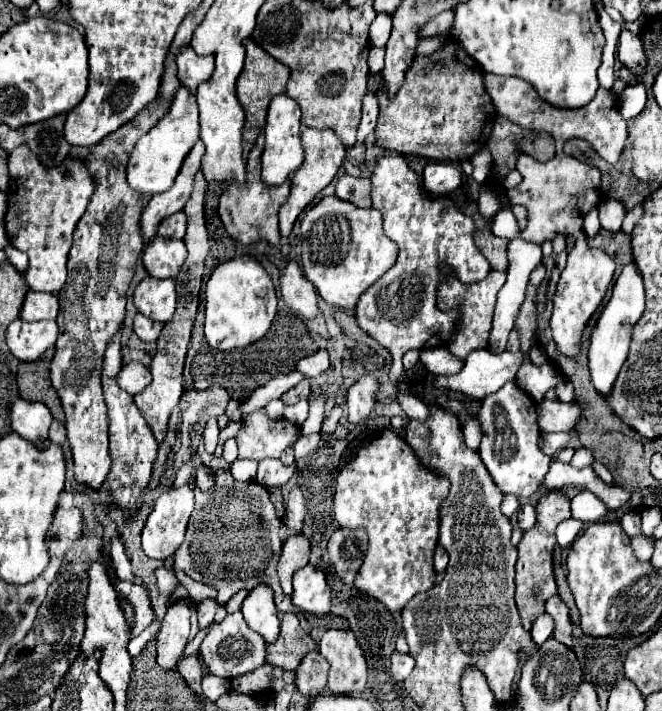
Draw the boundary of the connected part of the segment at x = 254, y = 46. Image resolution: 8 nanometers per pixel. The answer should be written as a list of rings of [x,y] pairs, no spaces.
[[[248,39],[244,43],[244,47],[246,47],[246,59],[244,59],[244,69],[238,77],[238,99],[240,99],[240,103],[246,111],[244,141],[254,143],[258,139],[258,135],[262,133],[262,129],[264,129],[266,113],[268,113],[268,105],[270,105],[272,97],[286,91],[286,83],[290,79],[290,69],[286,65],[282,65],[280,61],[276,61],[266,51],[262,51],[262,47],[258,43],[254,43],[252,39]]]

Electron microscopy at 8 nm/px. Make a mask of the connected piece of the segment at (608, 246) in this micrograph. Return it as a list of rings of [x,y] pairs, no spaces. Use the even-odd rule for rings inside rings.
[[[602,231],[598,237],[588,239],[588,245],[598,247],[606,253],[614,253],[614,261],[620,265],[622,269],[622,261],[624,265],[632,263],[632,245],[630,245],[630,235],[618,231],[618,233],[610,233],[610,231]],[[624,251],[624,253],[622,253]]]

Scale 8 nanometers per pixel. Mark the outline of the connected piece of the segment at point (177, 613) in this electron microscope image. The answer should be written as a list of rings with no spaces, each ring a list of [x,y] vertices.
[[[174,603],[168,607],[162,629],[156,637],[158,665],[162,669],[174,669],[184,653],[190,635],[190,607],[186,603]]]

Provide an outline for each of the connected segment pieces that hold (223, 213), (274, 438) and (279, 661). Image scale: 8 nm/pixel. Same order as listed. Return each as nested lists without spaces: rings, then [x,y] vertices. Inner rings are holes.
[[[260,135],[260,139],[256,141],[254,149],[248,155],[248,165],[246,165],[246,173],[248,173],[248,181],[244,185],[236,185],[232,183],[226,193],[220,197],[220,207],[218,207],[218,215],[228,231],[230,237],[234,237],[236,241],[250,245],[256,243],[260,239],[268,241],[272,247],[280,249],[282,245],[282,237],[280,237],[280,229],[278,229],[278,209],[286,203],[288,193],[290,193],[290,181],[286,181],[280,187],[268,187],[262,177],[260,177],[260,155],[264,149],[264,137]]]
[[[258,409],[254,413],[248,413],[242,417],[242,429],[236,435],[238,441],[238,449],[240,449],[240,459],[254,459],[254,461],[262,461],[266,457],[278,459],[280,453],[288,447],[292,447],[298,439],[300,439],[300,429],[290,423],[288,419],[272,419],[268,417],[266,409]]]
[[[286,613],[282,615],[278,641],[266,647],[266,655],[268,655],[266,661],[284,671],[294,671],[304,659],[304,655],[316,649],[318,645],[312,641],[310,635],[304,633],[304,629],[298,623],[298,617],[294,613]]]

